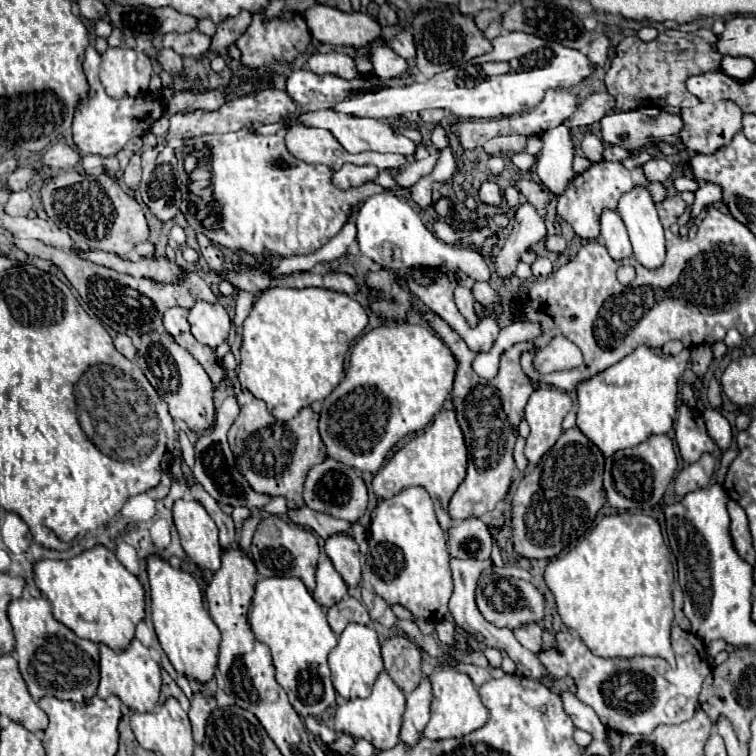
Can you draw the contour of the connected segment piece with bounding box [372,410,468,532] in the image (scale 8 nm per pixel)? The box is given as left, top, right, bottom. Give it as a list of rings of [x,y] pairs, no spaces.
[[[440,410],[434,420],[424,428],[422,434],[408,440],[394,456],[388,460],[386,466],[382,466],[374,478],[372,478],[372,490],[376,498],[386,500],[392,498],[396,492],[410,488],[410,486],[422,486],[432,496],[438,512],[438,522],[444,532],[448,532],[452,518],[448,516],[448,504],[456,488],[466,476],[466,464],[468,464],[468,452],[464,446],[462,430],[456,422],[456,414],[452,410]]]

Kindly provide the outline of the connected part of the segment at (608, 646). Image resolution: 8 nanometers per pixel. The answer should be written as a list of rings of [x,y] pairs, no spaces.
[[[644,514],[606,516],[589,536],[550,560],[544,580],[552,590],[562,622],[602,658],[658,656],[672,664],[672,554],[664,546],[658,520]]]

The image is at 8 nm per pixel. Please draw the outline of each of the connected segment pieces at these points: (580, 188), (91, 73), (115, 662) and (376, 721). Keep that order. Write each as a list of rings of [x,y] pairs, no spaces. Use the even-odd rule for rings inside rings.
[[[596,162],[592,164],[586,172],[574,176],[568,184],[568,188],[564,190],[564,194],[558,196],[558,216],[568,222],[574,232],[584,238],[584,240],[590,240],[590,238],[598,238],[600,234],[600,214],[604,208],[612,208],[616,210],[616,204],[618,204],[618,198],[632,190],[634,186],[646,186],[650,192],[652,192],[652,198],[654,202],[660,202],[666,198],[666,188],[660,184],[660,182],[654,182],[650,184],[644,174],[642,174],[642,168],[634,168],[634,170],[626,170],[620,162]]]
[[[94,46],[86,48],[84,56],[84,72],[88,76],[90,84],[90,94],[88,100],[80,102],[78,112],[72,122],[72,136],[74,136],[74,146],[78,148],[80,154],[98,154],[98,156],[114,156],[118,154],[126,142],[134,136],[144,136],[152,122],[156,122],[164,114],[164,104],[162,100],[154,100],[152,96],[144,98],[110,98],[104,92],[104,86],[100,84],[98,78],[98,66],[100,66],[100,54]]]
[[[134,638],[132,644],[128,646],[128,650],[120,652],[120,654],[112,652],[108,646],[100,644],[100,686],[98,686],[100,698],[106,700],[108,696],[114,694],[132,712],[152,712],[152,708],[156,708],[156,704],[158,704],[160,688],[162,688],[160,666],[142,642],[138,642]]]
[[[382,672],[378,676],[374,688],[372,688],[372,694],[368,698],[348,700],[342,706],[338,706],[336,716],[334,716],[334,724],[336,724],[338,732],[350,734],[352,738],[368,740],[378,750],[388,750],[388,748],[394,748],[400,742],[398,734],[400,734],[404,708],[406,708],[404,692],[398,688],[398,684],[386,672]]]

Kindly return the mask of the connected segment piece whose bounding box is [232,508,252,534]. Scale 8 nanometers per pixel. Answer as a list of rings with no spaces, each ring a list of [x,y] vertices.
[[[234,508],[234,512],[232,512],[232,520],[234,520],[234,524],[236,524],[236,534],[240,534],[244,520],[248,520],[250,516],[252,516],[252,512],[250,512],[248,508]]]

